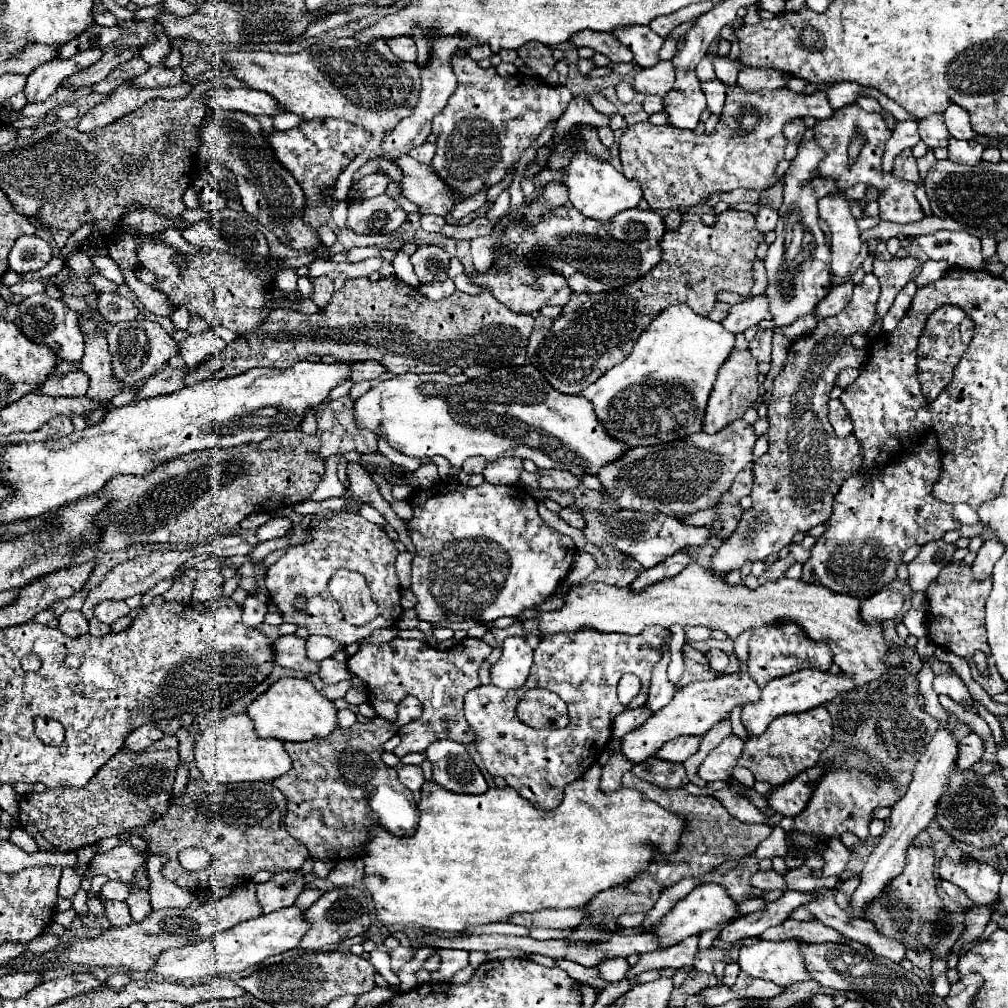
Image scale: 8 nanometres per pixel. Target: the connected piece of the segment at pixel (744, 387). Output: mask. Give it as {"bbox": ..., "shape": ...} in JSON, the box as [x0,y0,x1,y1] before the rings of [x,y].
{"bbox":[703,350,759,434],"shape":[[[743,350],[743,352],[733,352],[727,362],[721,366],[719,370],[719,376],[717,376],[717,382],[715,382],[715,388],[711,392],[711,398],[709,398],[709,404],[707,404],[707,414],[705,414],[705,424],[703,424],[703,432],[707,434],[715,434],[719,430],[723,430],[725,426],[729,426],[733,420],[741,418],[745,414],[747,408],[751,408],[759,394],[757,394],[757,376],[759,376],[759,370],[757,370],[757,360],[751,356],[749,350]]]}

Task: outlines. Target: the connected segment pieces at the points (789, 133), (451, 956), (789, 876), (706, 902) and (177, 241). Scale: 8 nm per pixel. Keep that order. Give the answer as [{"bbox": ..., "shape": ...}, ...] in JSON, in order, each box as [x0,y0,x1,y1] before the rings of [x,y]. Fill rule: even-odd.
[{"bbox":[783,120,805,142],"shape":[[[791,120],[791,122],[787,122],[785,128],[783,128],[785,138],[787,138],[787,140],[795,140],[795,142],[801,142],[803,132],[805,132],[803,120]]]},{"bbox":[435,950,469,982],"shape":[[[439,950],[439,958],[441,958],[441,968],[435,972],[435,982],[449,982],[449,978],[469,966],[467,962],[467,952],[465,950]]]},{"bbox":[785,868,839,894],"shape":[[[795,868],[795,870],[785,874],[785,882],[787,882],[787,890],[795,890],[795,892],[801,892],[801,894],[811,894],[819,888],[835,888],[839,878],[835,878],[835,876],[815,878],[811,874],[811,868]]]},{"bbox":[653,884,737,946],"shape":[[[701,884],[701,886],[695,886],[695,890],[691,894],[687,894],[683,900],[679,900],[663,918],[661,922],[657,922],[653,926],[653,934],[659,936],[659,946],[675,946],[679,944],[681,940],[685,940],[687,936],[693,936],[693,934],[699,934],[699,932],[705,932],[717,924],[723,924],[723,922],[729,922],[733,920],[737,914],[737,902],[731,900],[727,894],[725,894],[725,888],[717,886],[717,884]]]},{"bbox":[159,229,203,254],"shape":[[[177,229],[164,230],[161,232],[161,236],[159,236],[159,241],[165,242],[165,244],[173,246],[173,248],[186,254],[200,254],[203,252],[202,249],[199,249],[185,241],[181,236],[181,232]]]}]

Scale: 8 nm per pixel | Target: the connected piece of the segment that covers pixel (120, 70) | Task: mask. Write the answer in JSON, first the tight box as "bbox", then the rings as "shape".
{"bbox":[93,58,149,94],"shape":[[[131,58],[129,62],[123,62],[119,64],[105,80],[97,82],[93,88],[93,92],[99,92],[99,94],[111,94],[117,86],[121,86],[123,82],[131,80],[131,78],[137,78],[141,76],[143,72],[149,70],[149,64],[143,60],[143,58]]]}

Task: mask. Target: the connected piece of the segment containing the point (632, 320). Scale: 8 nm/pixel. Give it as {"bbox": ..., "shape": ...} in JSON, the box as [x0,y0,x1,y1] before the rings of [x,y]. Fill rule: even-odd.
{"bbox":[531,210,765,396],"shape":[[[727,210],[717,216],[717,224],[711,228],[705,226],[697,214],[683,214],[681,226],[675,232],[665,232],[661,238],[661,262],[651,274],[645,274],[619,290],[571,294],[571,300],[553,320],[553,326],[539,344],[531,364],[539,368],[555,390],[579,396],[609,368],[627,358],[637,338],[667,306],[687,302],[697,314],[709,316],[721,290],[747,298],[755,284],[753,262],[763,238],[765,234],[755,228],[751,212]]]}

